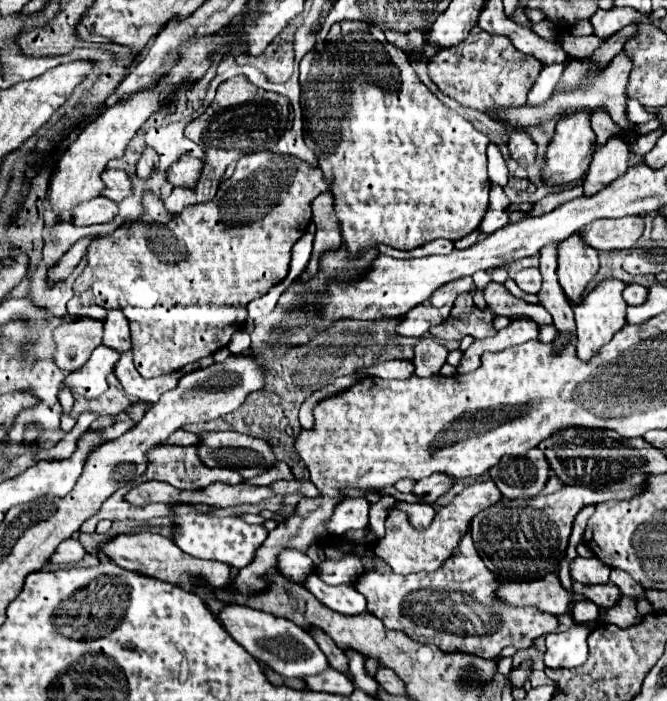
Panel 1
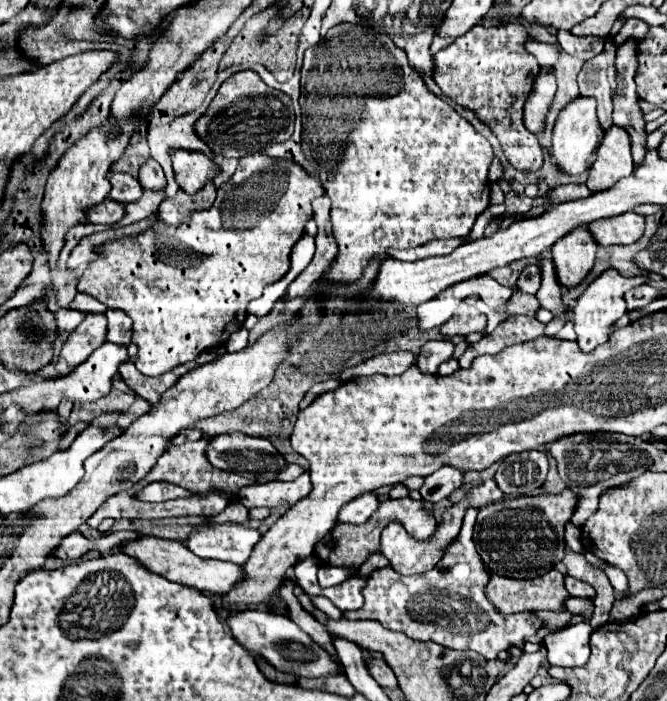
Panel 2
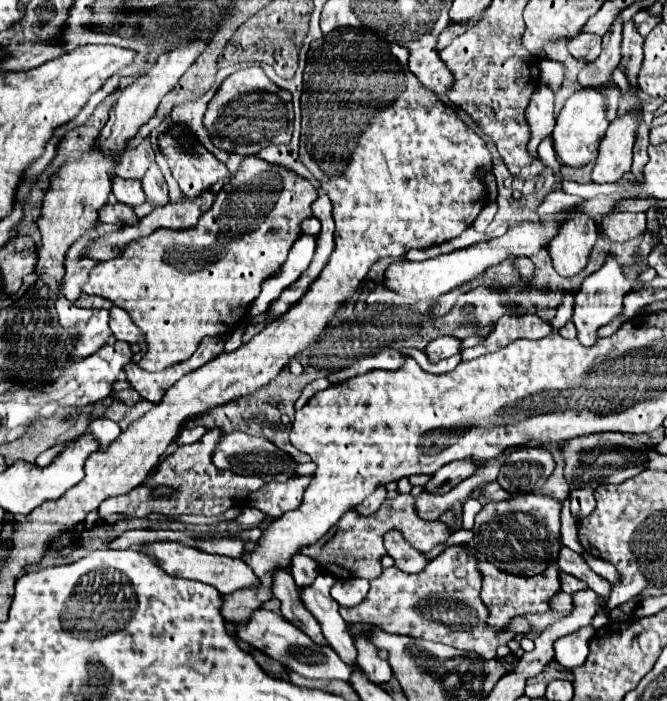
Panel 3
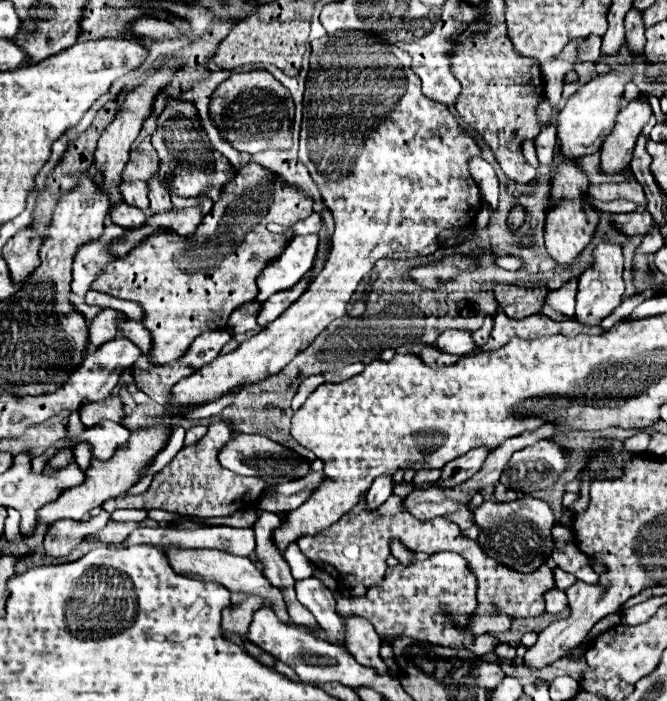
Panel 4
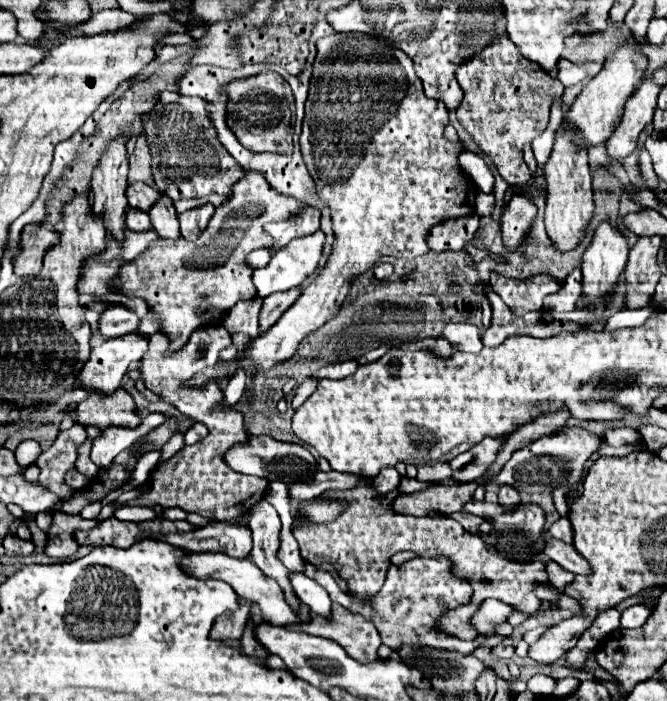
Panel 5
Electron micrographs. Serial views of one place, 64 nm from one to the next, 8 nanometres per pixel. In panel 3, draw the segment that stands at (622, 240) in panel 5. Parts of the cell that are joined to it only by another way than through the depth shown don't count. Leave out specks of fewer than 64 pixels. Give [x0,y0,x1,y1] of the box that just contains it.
[572,254,632,346]

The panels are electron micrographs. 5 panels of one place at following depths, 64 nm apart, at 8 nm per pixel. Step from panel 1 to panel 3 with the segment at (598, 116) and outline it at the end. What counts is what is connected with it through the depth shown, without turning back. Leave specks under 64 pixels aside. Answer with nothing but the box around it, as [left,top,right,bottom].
[580,14,622,122]

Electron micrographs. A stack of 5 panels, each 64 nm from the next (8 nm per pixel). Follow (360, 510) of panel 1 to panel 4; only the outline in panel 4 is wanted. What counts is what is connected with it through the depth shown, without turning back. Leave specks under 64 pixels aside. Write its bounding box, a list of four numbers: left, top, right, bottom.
[368,476,394,508]

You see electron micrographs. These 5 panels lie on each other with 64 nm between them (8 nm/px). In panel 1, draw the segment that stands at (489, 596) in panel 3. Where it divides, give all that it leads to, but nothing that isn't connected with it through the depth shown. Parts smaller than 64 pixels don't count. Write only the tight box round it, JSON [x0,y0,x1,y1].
[496,572,587,616]

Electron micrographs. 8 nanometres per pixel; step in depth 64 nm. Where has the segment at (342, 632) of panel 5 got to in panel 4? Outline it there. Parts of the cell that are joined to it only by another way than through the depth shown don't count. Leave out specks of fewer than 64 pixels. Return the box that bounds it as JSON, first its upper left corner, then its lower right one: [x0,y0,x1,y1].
[342,616,386,672]

